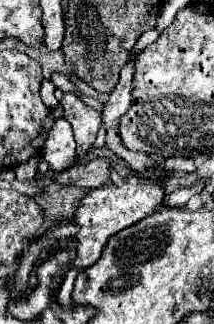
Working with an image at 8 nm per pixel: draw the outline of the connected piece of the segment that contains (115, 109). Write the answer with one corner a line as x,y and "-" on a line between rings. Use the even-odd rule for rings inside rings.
136,54
130,56
130,60
124,64
120,72
120,82
116,84
114,92
110,94
106,106
104,106
104,124
106,128
116,128
120,116
130,108
132,104
132,78
134,78
134,64
136,64

